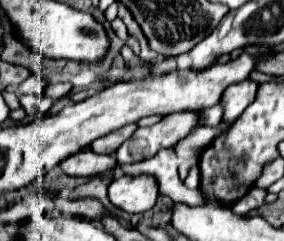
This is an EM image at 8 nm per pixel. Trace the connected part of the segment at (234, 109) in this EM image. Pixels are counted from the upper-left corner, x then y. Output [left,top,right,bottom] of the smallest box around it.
[222,80,260,122]

